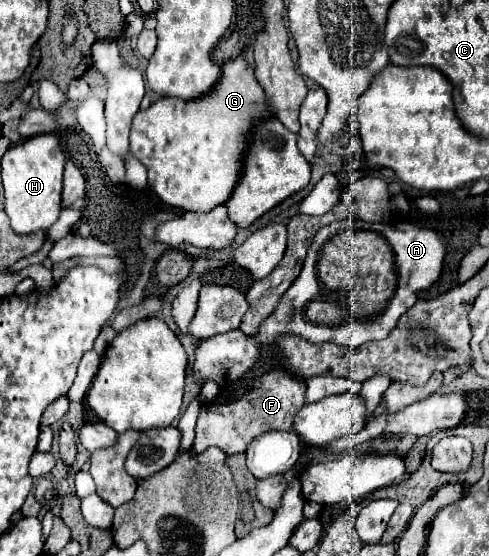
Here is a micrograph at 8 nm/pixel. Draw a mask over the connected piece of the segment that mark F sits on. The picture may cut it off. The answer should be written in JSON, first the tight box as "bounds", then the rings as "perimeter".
{"bounds":[190,371,306,455],"perimeter":[[[272,371],[268,375],[258,377],[254,381],[254,389],[236,403],[202,405],[196,423],[196,439],[190,453],[198,455],[208,447],[220,447],[228,455],[234,455],[234,453],[244,453],[252,437],[258,437],[268,429],[296,433],[294,417],[304,407],[304,393],[306,393],[306,383],[300,377],[288,371]]]}

